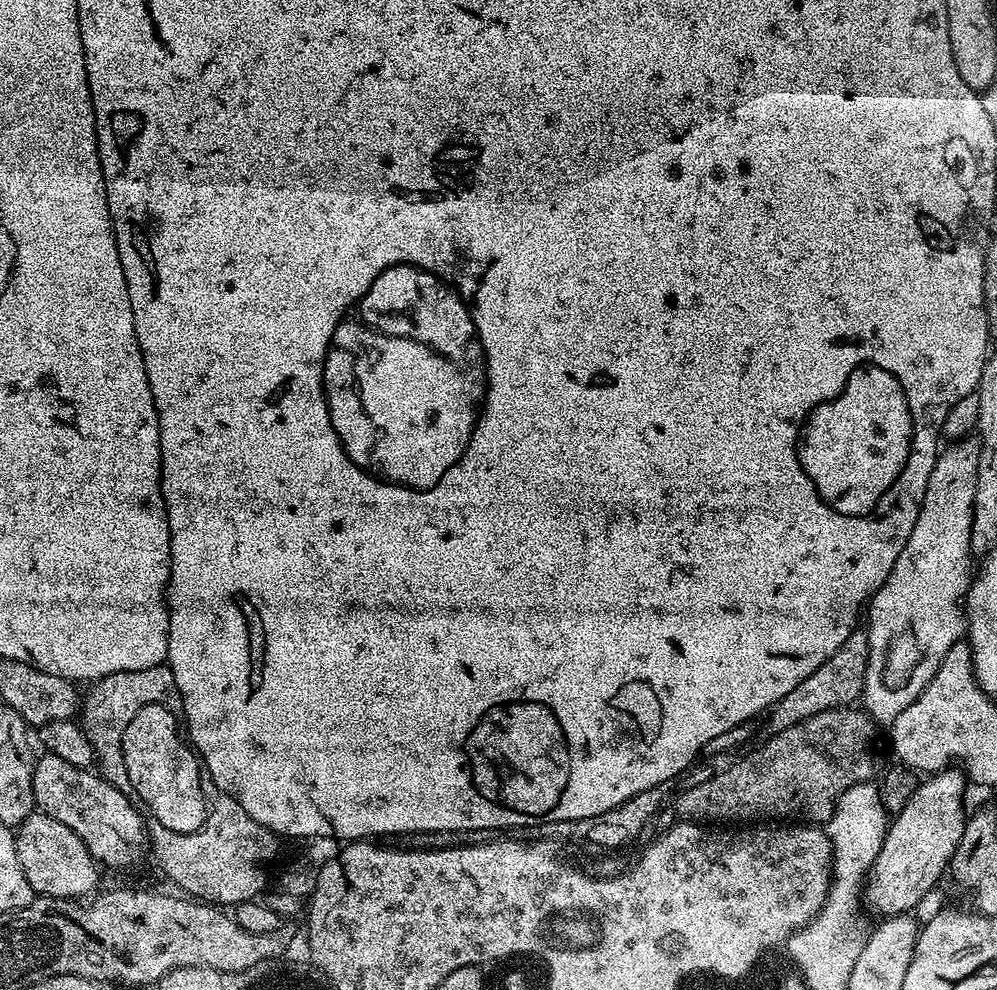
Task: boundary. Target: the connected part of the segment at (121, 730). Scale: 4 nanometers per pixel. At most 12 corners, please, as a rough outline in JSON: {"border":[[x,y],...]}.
{"border":[[162,663],[103,676],[78,716],[98,772],[130,787],[122,750],[138,710],[182,694]]}

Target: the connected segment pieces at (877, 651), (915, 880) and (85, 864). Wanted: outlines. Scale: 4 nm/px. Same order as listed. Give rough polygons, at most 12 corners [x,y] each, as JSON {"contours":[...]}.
{"contours":[[[979,439],[939,449],[867,605],[862,708],[922,694],[965,635]],[[959,767],[917,783],[891,817],[863,899],[911,913],[964,833]],[[33,810],[15,829],[33,893],[80,900],[98,861],[74,830]]]}

